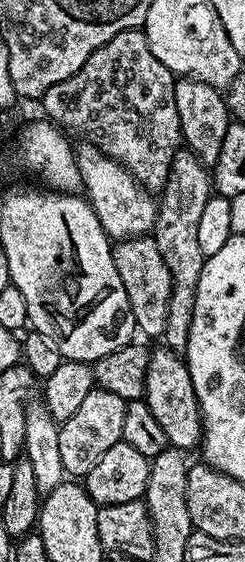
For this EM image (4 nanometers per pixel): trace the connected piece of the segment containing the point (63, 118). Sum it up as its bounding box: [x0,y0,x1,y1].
[40,30,182,193]

